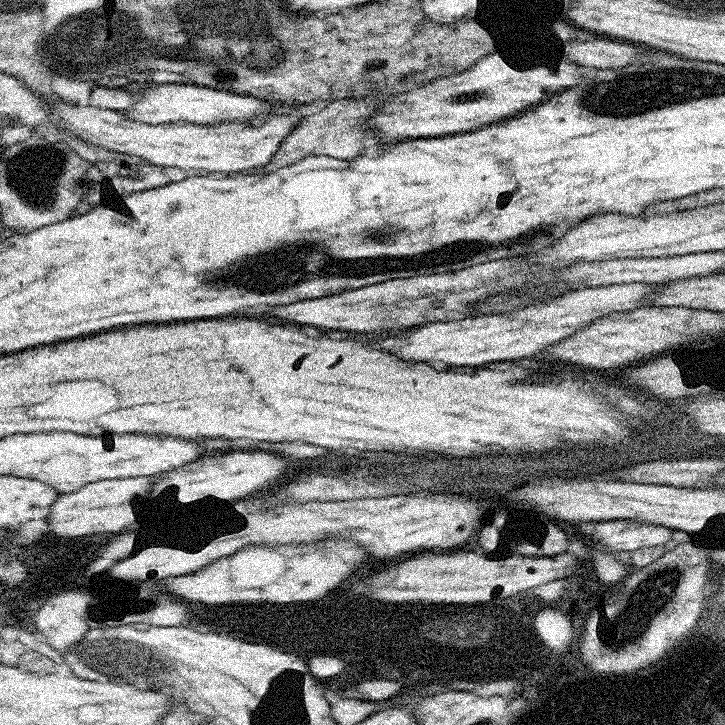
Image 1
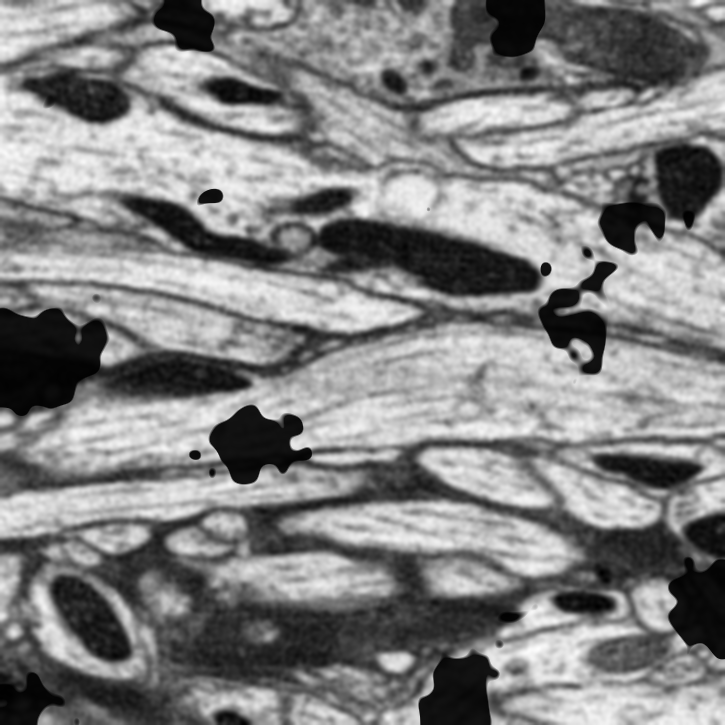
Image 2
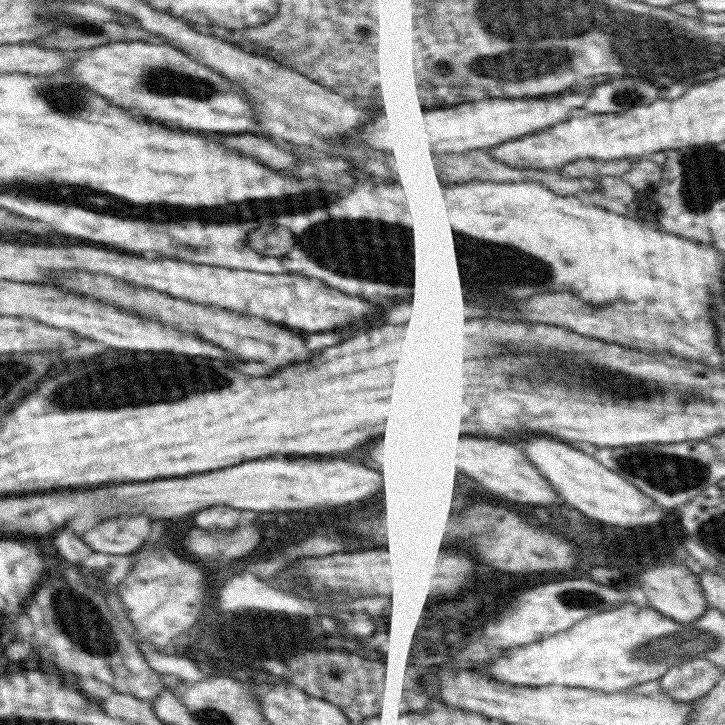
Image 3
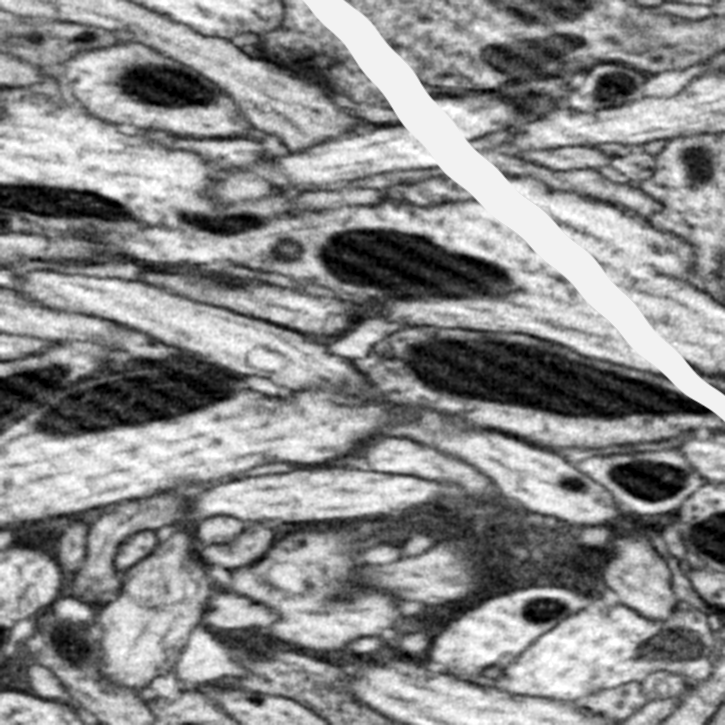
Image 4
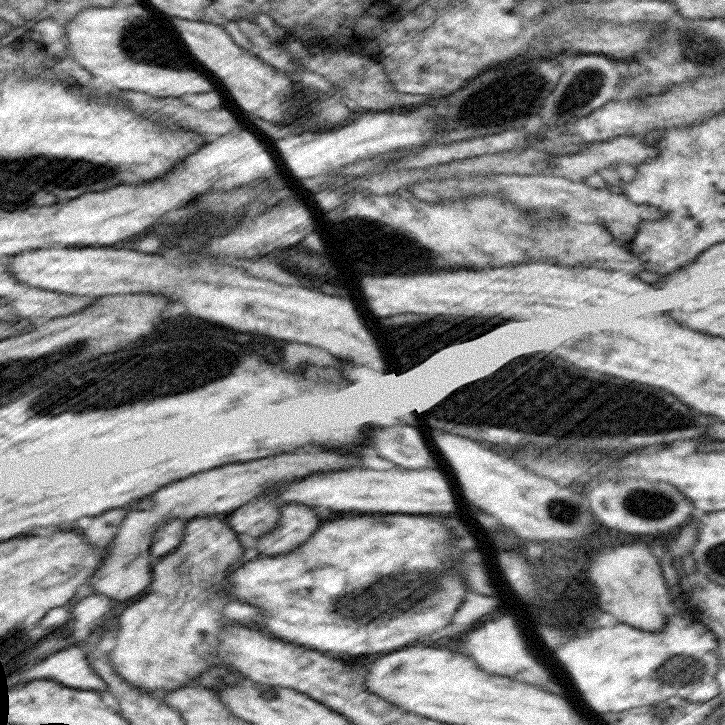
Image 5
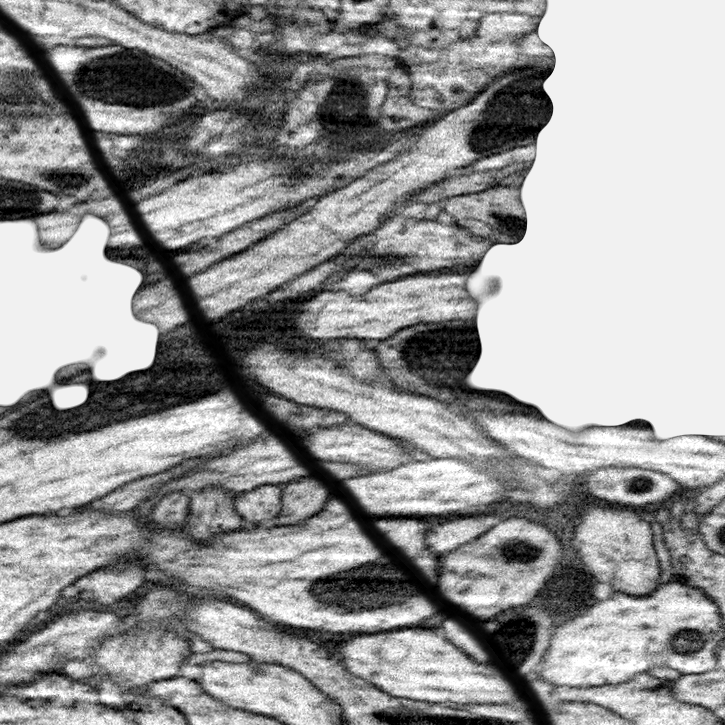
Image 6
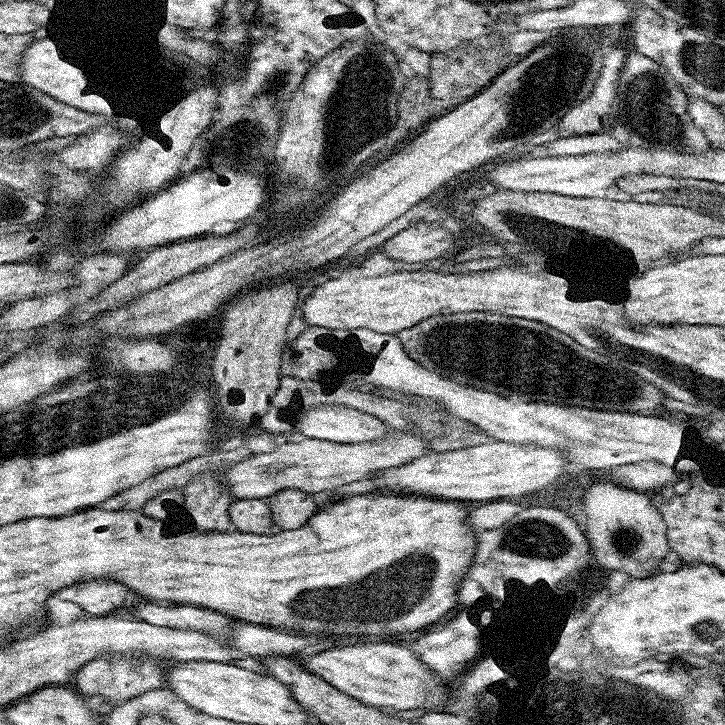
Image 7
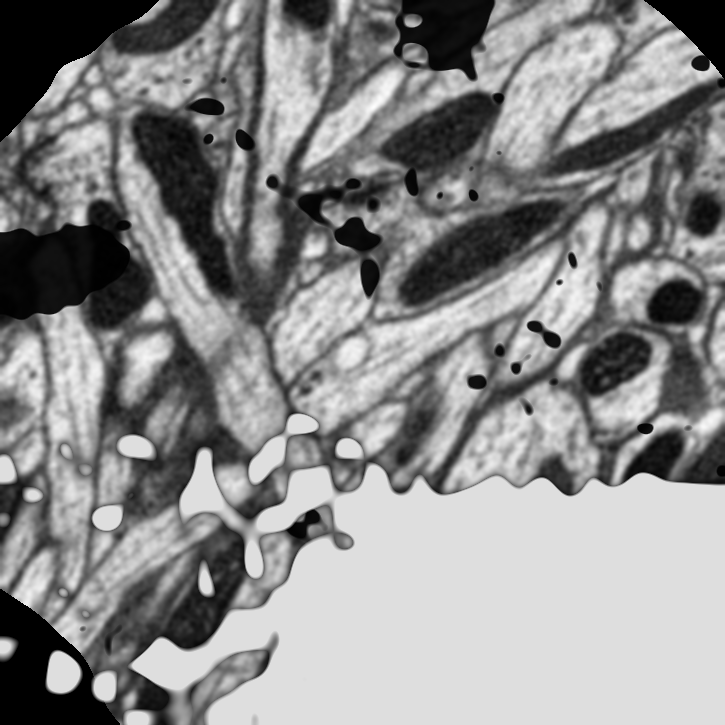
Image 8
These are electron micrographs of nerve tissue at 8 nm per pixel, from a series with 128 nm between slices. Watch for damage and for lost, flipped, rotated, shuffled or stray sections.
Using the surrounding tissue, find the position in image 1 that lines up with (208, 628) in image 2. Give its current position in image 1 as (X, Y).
(516, 628)

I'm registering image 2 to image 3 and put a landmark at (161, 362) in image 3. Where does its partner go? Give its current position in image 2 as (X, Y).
(184, 362)

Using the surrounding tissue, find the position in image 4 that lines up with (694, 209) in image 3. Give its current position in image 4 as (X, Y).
(687, 197)

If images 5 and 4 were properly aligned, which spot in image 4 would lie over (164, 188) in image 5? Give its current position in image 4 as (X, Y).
(144, 221)

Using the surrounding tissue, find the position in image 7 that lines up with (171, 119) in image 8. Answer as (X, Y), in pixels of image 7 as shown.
(396, 55)

